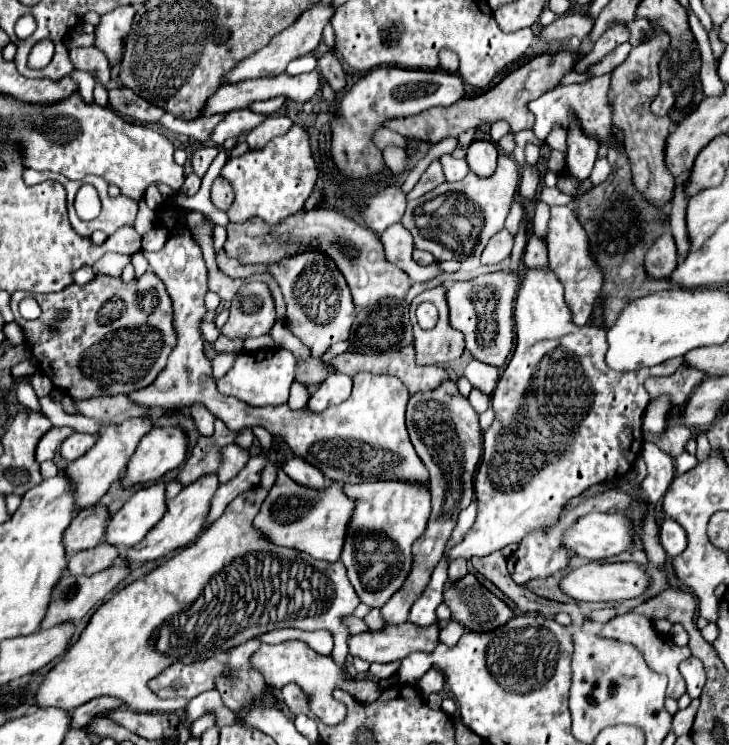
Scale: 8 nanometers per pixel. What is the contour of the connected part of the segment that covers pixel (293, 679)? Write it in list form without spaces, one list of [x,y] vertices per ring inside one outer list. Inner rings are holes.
[[[285,641],[285,643],[277,643],[277,645],[263,643],[255,651],[251,665],[255,665],[255,669],[259,669],[259,673],[263,673],[267,685],[271,685],[273,689],[281,689],[287,683],[297,683],[309,695],[311,711],[315,711],[317,717],[325,725],[335,725],[335,715],[331,715],[331,691],[335,687],[349,691],[359,703],[371,703],[375,699],[379,699],[379,695],[381,695],[381,689],[373,679],[353,679],[349,673],[345,673],[345,677],[343,677],[343,671],[333,663],[331,657],[315,653],[303,641]]]

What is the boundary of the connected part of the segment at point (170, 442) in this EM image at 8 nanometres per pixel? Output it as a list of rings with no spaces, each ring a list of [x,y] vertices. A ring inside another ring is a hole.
[[[155,427],[139,443],[129,461],[123,485],[157,481],[163,473],[179,467],[187,457],[189,439],[181,427]]]

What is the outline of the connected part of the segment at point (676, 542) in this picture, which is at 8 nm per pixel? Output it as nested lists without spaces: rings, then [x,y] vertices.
[[[665,519],[661,523],[659,533],[661,533],[661,545],[667,551],[667,555],[677,557],[677,555],[681,555],[685,551],[685,547],[687,547],[687,533],[677,521]]]

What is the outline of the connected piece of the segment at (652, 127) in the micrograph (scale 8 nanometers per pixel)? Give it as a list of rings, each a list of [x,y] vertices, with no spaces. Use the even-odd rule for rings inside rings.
[[[651,25],[651,37],[647,37],[643,43],[631,49],[629,57],[613,69],[611,77],[611,107],[615,109],[615,125],[619,125],[625,131],[625,151],[629,155],[631,167],[633,167],[633,183],[635,187],[645,193],[651,201],[657,205],[665,205],[671,199],[671,193],[675,189],[675,177],[665,165],[665,143],[671,133],[673,121],[669,115],[657,117],[649,111],[651,97],[659,91],[659,61],[669,49],[671,37],[667,31],[663,31],[657,25]]]

